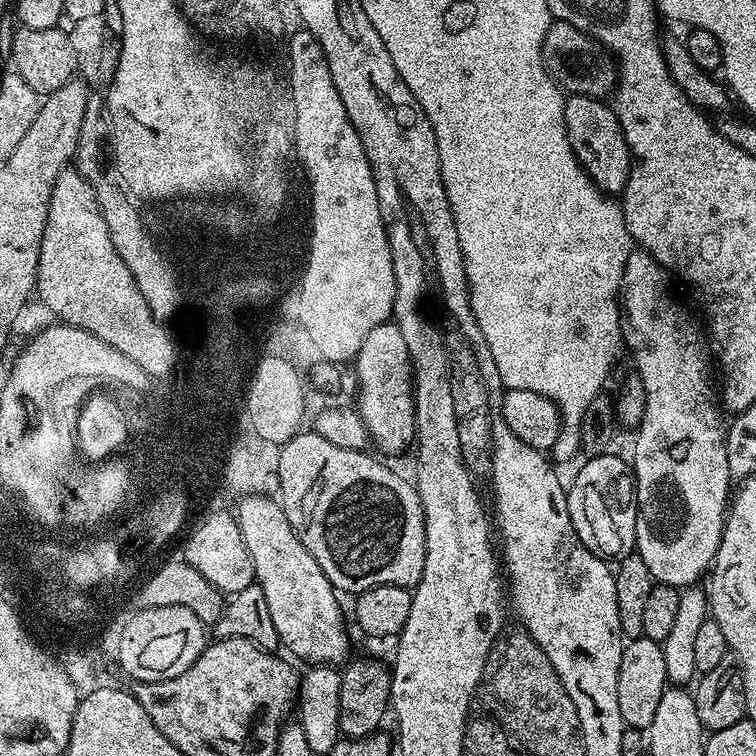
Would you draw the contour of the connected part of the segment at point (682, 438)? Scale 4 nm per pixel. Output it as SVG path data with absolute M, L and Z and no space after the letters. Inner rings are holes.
M634 250L630 256L632 264L626 262L626 270L628 276L623 276L620 283L620 325L622 326L622 334L624 335L625 345L630 349L632 347L632 360L636 363L634 368L635 375L642 378L642 382L646 386L646 414L642 418L639 428L635 429L636 449L630 455L630 467L634 473L636 482L636 550L635 555L642 558L642 562L646 562L646 570L650 570L653 581L656 584L669 584L678 589L685 589L697 583L696 579L700 575L703 577L705 573L712 567L712 561L716 558L716 551L720 545L720 539L724 533L724 518L727 507L730 503L730 488L733 485L732 475L730 474L730 466L726 462L726 420L720 417L721 409L718 407L717 393L712 392L712 380L708 377L708 356L710 360L710 348L706 343L705 333L698 325L692 321L690 313L686 312L676 301L673 300L666 279L667 273L659 263L648 252L643 250Z

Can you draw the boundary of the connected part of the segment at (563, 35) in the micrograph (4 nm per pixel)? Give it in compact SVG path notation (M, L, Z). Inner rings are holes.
M556 20L548 27L546 38L542 42L542 58L544 69L548 71L552 81L565 93L597 98L608 98L615 93L618 79L615 59L607 48L603 48L588 33L566 22Z

